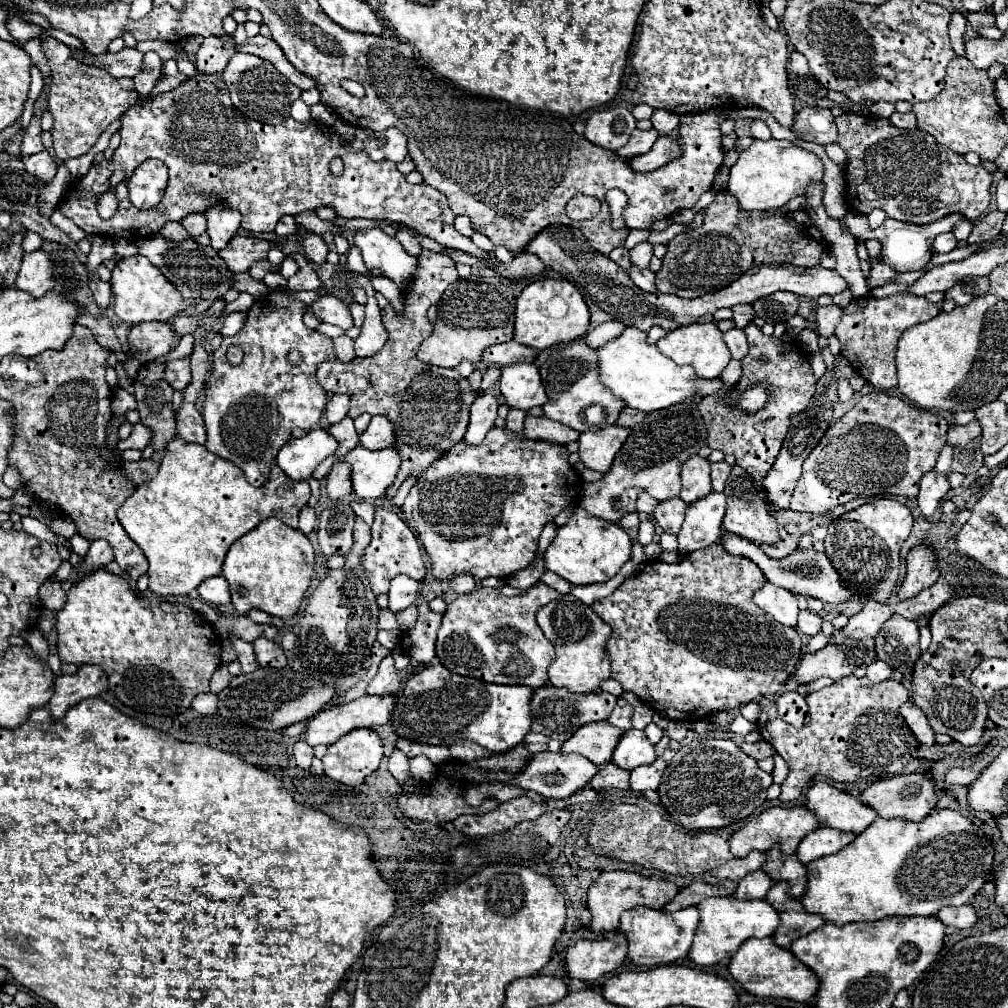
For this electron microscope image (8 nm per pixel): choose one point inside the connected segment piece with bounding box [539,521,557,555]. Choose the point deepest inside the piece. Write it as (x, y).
(548, 535)

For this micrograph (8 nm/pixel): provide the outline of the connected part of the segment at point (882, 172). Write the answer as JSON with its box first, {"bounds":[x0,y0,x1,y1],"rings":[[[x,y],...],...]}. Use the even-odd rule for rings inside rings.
{"bounds":[835,113,993,223],"rings":[[[843,113],[835,117],[839,137],[837,145],[841,145],[847,153],[845,165],[845,183],[847,183],[847,203],[855,213],[869,213],[875,207],[883,209],[889,217],[905,221],[905,223],[933,223],[953,211],[963,213],[967,219],[979,219],[991,201],[991,181],[993,175],[985,171],[981,165],[969,165],[961,155],[945,149],[941,143],[935,141],[933,135],[921,129],[899,129],[889,119],[877,117],[863,117],[855,113]]]}

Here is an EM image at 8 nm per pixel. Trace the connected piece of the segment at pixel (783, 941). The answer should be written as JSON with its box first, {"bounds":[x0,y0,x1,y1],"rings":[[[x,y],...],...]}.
{"bounds":[765,881,825,949],"rings":[[[783,881],[773,883],[765,901],[769,901],[781,915],[781,925],[777,927],[773,937],[775,937],[775,943],[785,949],[789,949],[789,945],[801,935],[807,935],[817,927],[825,925],[821,915],[813,915],[813,913],[809,915],[809,911],[803,909],[799,899],[789,897],[789,883],[783,883]]]}

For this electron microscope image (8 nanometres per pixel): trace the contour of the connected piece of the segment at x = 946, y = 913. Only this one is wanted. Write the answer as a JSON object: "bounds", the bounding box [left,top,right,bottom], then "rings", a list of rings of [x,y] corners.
{"bounds":[937,905,977,929],"rings":[[[963,905],[963,907],[945,907],[937,913],[937,917],[945,925],[953,925],[959,929],[971,929],[977,923],[977,911],[973,905]]]}

